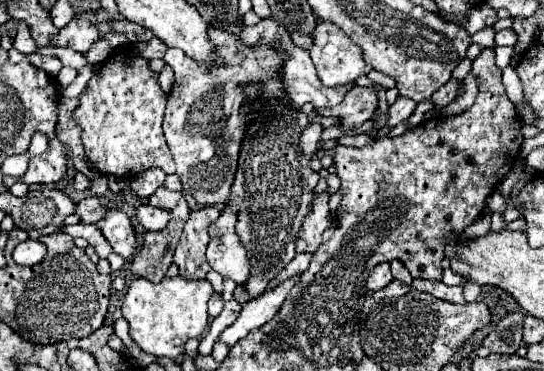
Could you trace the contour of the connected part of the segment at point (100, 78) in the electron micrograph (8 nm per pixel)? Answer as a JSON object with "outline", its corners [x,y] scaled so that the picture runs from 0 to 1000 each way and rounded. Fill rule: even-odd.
{"outline":[[[228,127],[206,143],[195,164],[180,170],[173,191],[184,191],[184,197],[173,197],[173,208],[162,224],[162,245],[151,251],[147,261],[147,288],[136,299],[136,321],[151,342],[151,385],[154,385],[158,418],[173,439],[173,450],[191,472],[206,466],[206,472],[232,472],[232,477],[246,477],[250,466],[276,450],[294,450],[305,466],[320,466],[324,439],[316,429],[316,412],[298,358],[305,261],[294,240],[290,197],[276,191],[272,164],[250,148],[246,127]]]}

